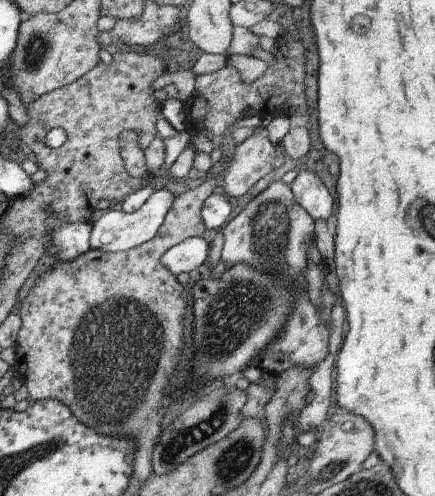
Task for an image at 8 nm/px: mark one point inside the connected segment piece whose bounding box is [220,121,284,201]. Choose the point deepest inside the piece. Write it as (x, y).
(255, 156)

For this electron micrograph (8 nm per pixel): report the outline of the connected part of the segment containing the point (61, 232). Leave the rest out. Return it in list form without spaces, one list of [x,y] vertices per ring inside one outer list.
[[[50,214],[48,225],[52,228],[49,244],[59,246],[55,256],[58,261],[73,260],[90,249],[91,222],[61,223]]]

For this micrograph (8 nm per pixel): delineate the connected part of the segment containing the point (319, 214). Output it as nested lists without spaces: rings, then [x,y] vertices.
[[[300,169],[288,187],[294,201],[313,219],[324,218],[326,223],[331,220],[331,196],[325,190],[320,175],[309,169]]]

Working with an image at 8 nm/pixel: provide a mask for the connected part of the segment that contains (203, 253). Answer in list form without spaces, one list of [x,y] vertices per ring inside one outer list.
[[[187,237],[166,250],[160,261],[175,276],[180,272],[203,271],[208,249],[209,243],[203,237]]]

